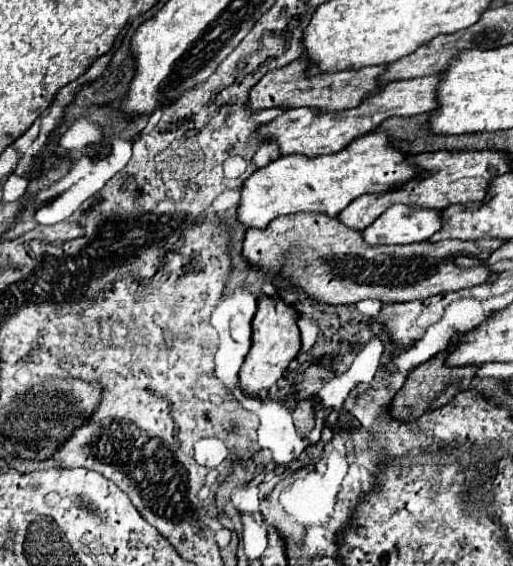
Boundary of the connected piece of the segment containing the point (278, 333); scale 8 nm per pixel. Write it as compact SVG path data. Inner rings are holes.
M260 297L258 311L252 321L252 349L246 355L246 361L240 369L240 387L248 391L248 395L260 397L262 389L272 387L280 381L282 373L288 369L288 363L300 351L300 331L298 331L298 311L292 303L286 303L282 297Z

